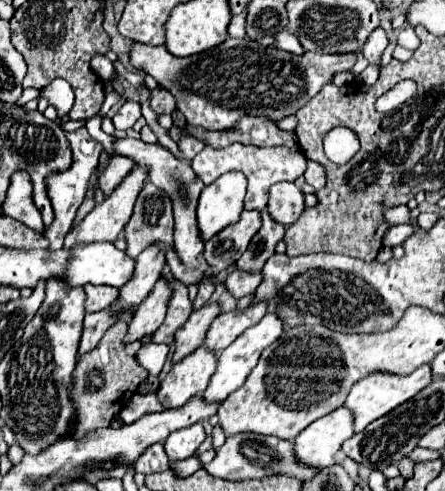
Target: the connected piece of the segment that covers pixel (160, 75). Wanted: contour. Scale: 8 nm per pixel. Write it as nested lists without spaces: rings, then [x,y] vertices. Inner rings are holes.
[[[227,38],[223,44],[187,58],[169,54],[165,46],[131,44],[129,50],[131,66],[153,76],[161,88],[173,94],[177,110],[185,114],[187,124],[201,126],[205,130],[227,130],[245,114],[267,116],[279,122],[317,96],[321,88],[331,82],[333,74],[351,70],[355,60],[355,52],[305,52],[303,56],[295,56],[279,48],[261,48],[249,38]]]

